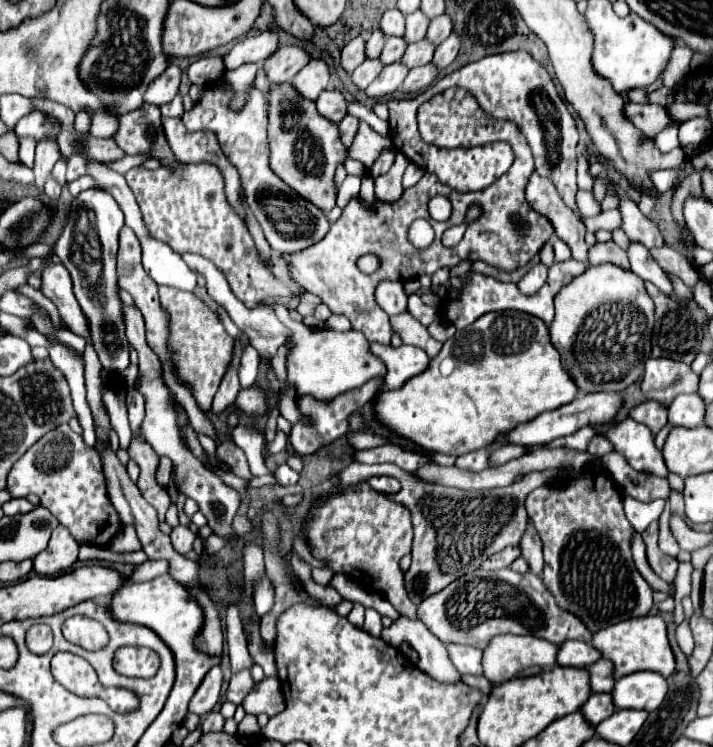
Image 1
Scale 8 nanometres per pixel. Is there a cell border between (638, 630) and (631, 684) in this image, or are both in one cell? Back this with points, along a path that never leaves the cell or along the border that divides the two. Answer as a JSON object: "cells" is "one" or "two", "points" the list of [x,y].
{"cells":"two","points":[[615,680],[638,671],[651,671],[667,678]]}

